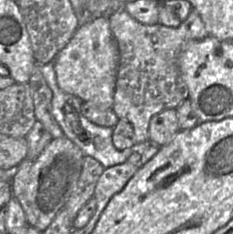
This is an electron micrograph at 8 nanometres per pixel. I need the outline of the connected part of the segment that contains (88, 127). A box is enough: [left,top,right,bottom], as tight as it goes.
[41,59,137,168]

